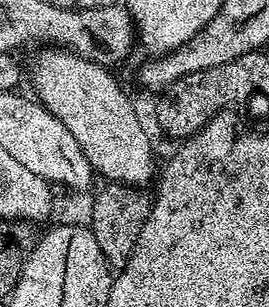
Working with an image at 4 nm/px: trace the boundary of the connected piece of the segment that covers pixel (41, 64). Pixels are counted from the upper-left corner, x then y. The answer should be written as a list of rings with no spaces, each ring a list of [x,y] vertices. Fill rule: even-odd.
[[[43,48],[40,50],[43,51],[41,51],[40,54],[37,55],[31,62],[31,86],[35,89],[33,94],[40,105],[44,106],[48,112],[52,113],[53,116],[61,120],[61,123],[65,124],[66,128],[69,128],[70,135],[77,140],[78,144],[81,146],[81,150],[88,158],[88,162],[94,170],[94,173],[98,175],[100,179],[101,177],[107,178],[103,180],[106,180],[108,183],[119,182],[122,186],[137,186],[140,188],[146,187],[148,185],[146,182],[149,181],[151,177],[154,179],[157,174],[157,166],[155,170],[155,154],[151,151],[151,138],[147,135],[147,130],[143,127],[143,122],[139,119],[139,114],[135,111],[135,106],[131,103],[130,96],[123,91],[122,84],[119,83],[113,75],[111,75],[112,71],[106,66],[102,66],[96,62],[90,62],[81,56],[77,56],[74,52],[72,52],[72,50],[65,50],[62,48]]]

